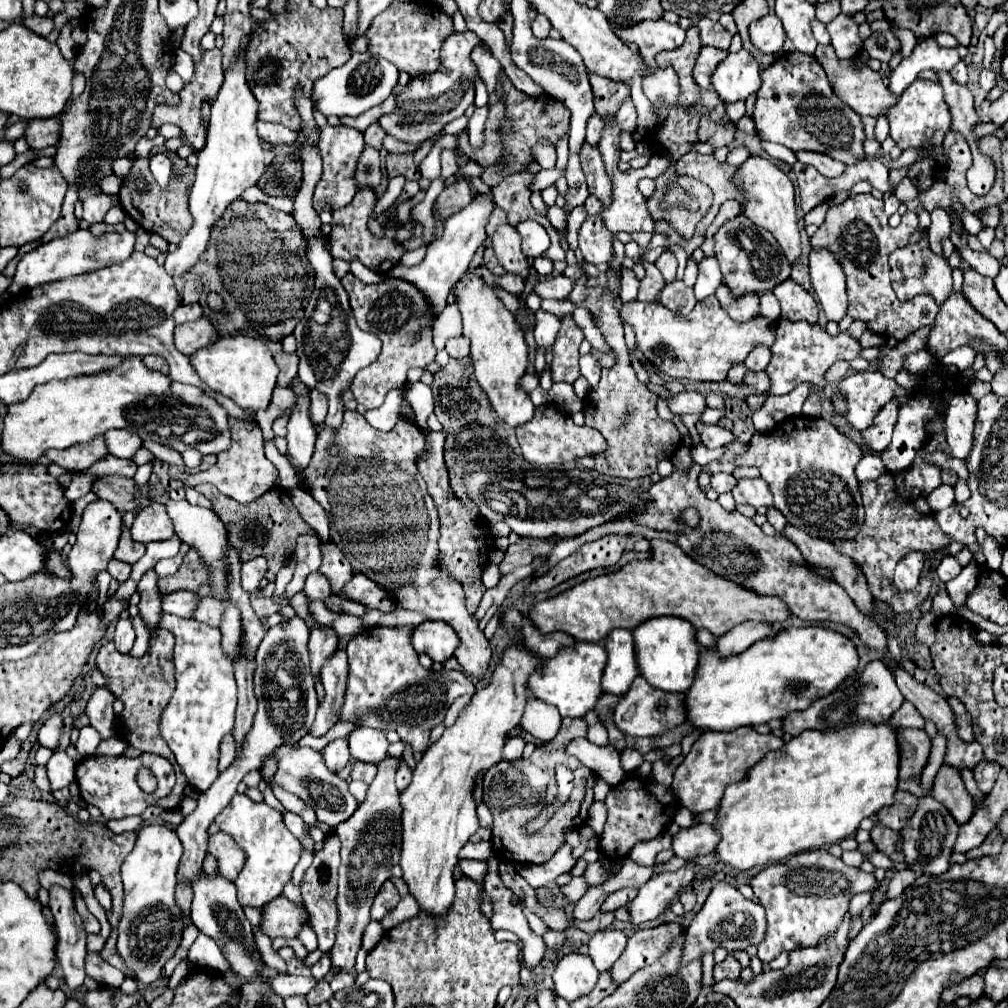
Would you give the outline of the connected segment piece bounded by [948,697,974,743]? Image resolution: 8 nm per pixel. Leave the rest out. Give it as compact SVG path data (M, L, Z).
M956 697L948 699L950 707L952 707L952 713L954 713L954 721L956 721L956 729L958 729L958 737L966 743L974 741L974 733L972 733L972 719L970 719L970 713L964 709L964 703Z

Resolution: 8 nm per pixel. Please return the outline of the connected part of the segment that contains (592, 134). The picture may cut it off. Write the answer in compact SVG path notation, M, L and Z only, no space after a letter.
M594 111L594 115L588 119L588 125L586 125L586 141L592 147L598 147L598 141L602 137L602 129L604 129L604 117Z

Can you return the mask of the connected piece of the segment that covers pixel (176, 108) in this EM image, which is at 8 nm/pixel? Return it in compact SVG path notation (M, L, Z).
M210 49L202 53L202 59L194 65L194 75L190 79L190 83L186 83L180 91L180 101L178 105L158 105L152 117L152 127L160 127L162 123L174 123L182 129L184 139L188 145L192 145L196 151L204 149L204 141L206 141L206 125L204 125L204 117L200 113L204 103L212 103L216 99L216 93L220 91L220 85L224 81L224 71L222 71L222 53L220 49Z

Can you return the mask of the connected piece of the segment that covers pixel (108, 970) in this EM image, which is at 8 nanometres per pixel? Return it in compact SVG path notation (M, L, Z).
M88 953L86 957L86 973L96 979L98 983L102 985L108 985L108 987L120 987L122 981L126 979L124 973L112 965L108 965L98 953Z

